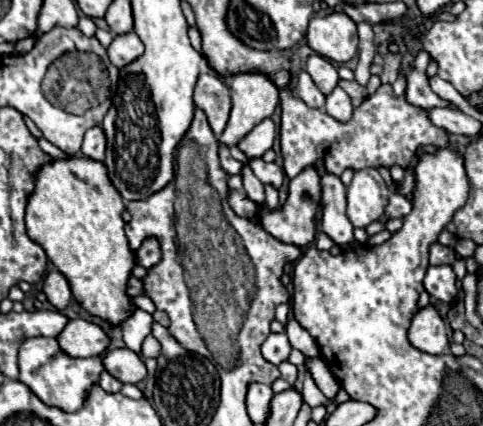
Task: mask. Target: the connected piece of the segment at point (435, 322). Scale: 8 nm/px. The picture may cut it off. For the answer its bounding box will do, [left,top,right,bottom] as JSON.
[409,308,447,354]

